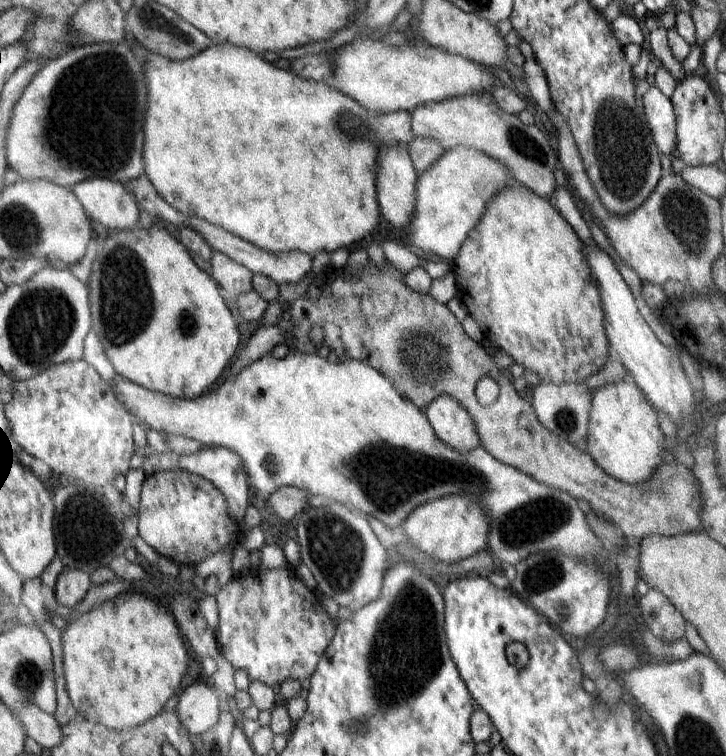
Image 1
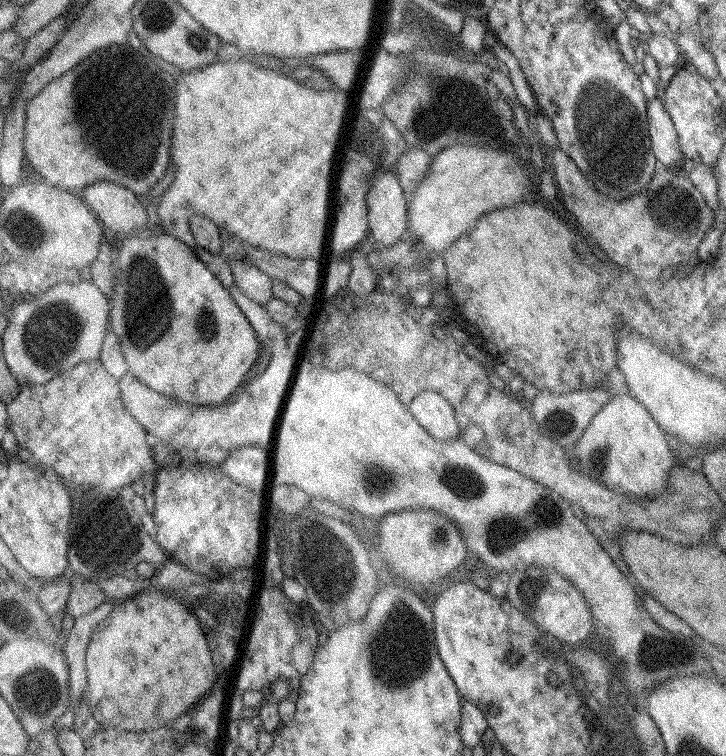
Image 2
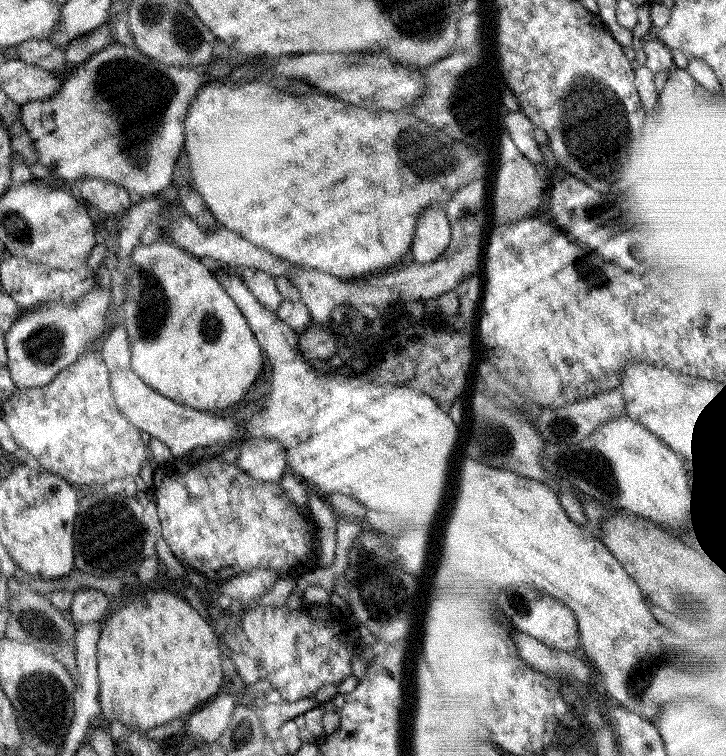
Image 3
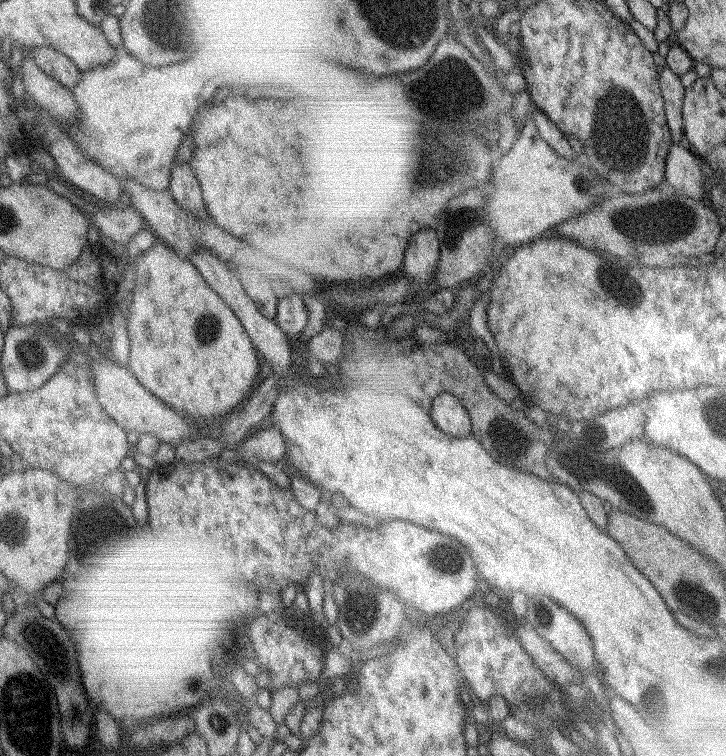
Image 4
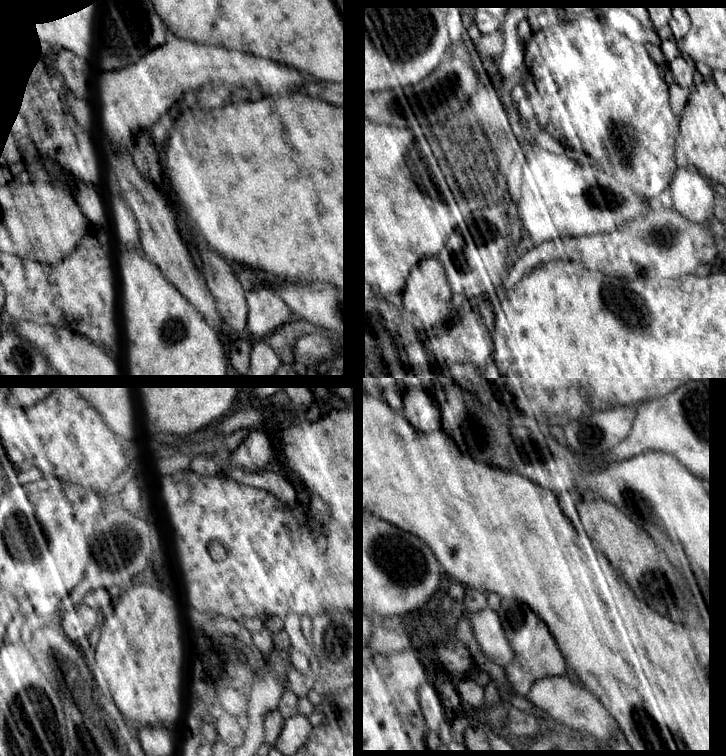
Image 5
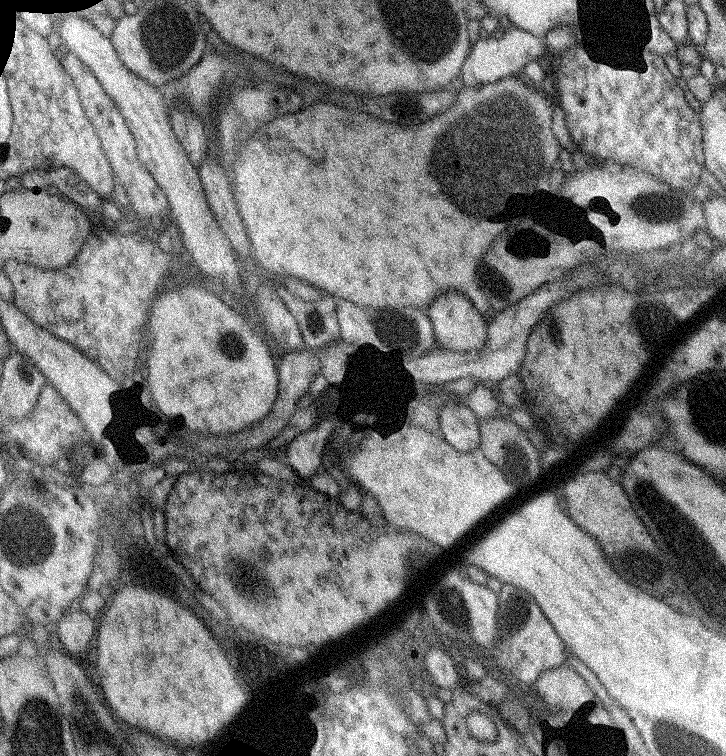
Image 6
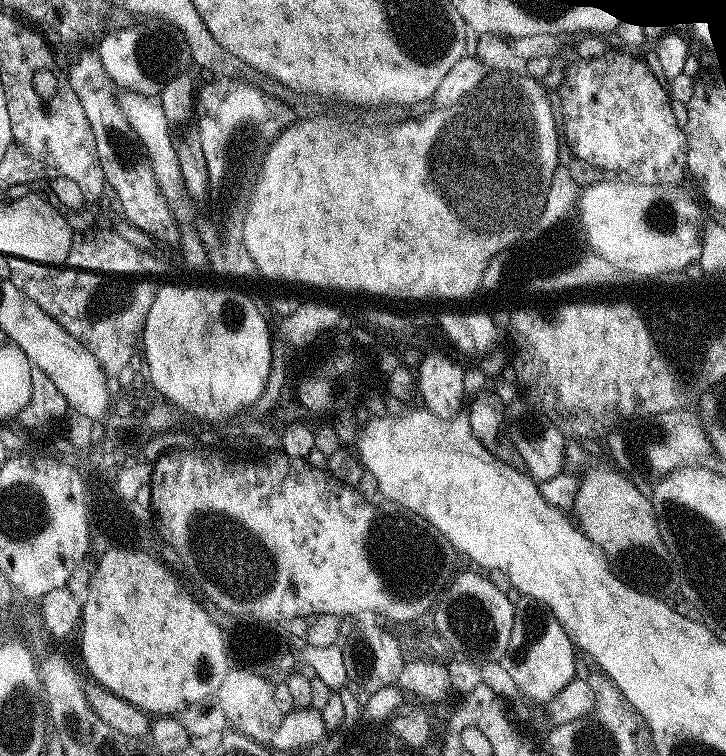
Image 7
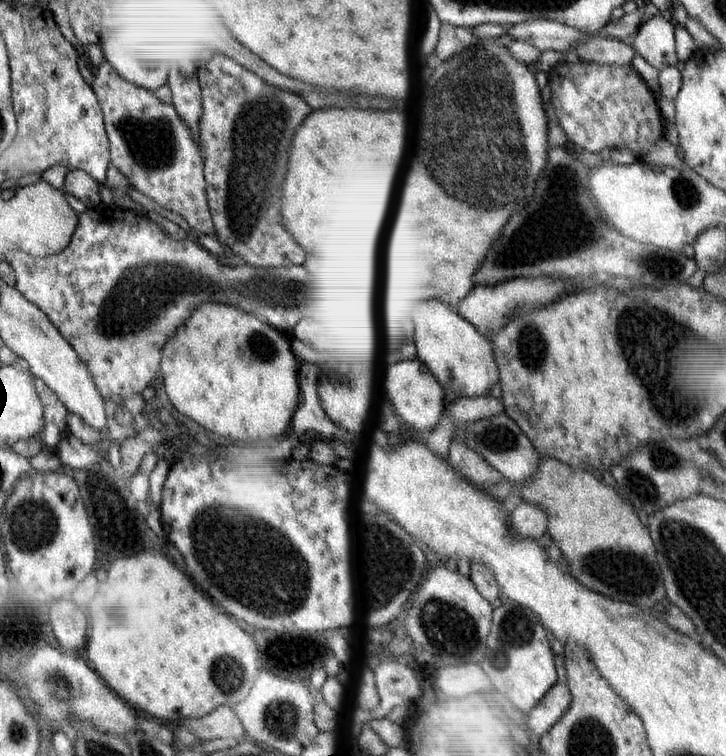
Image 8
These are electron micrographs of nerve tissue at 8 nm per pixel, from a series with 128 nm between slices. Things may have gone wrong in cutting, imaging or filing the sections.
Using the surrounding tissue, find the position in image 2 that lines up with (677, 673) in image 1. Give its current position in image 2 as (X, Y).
(671, 672)

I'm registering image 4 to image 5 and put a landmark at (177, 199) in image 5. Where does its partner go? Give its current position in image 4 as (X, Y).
(217, 201)

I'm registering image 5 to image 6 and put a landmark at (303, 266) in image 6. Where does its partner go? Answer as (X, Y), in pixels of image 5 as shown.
(257, 254)

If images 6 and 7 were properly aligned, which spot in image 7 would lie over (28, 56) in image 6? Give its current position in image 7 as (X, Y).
(25, 64)

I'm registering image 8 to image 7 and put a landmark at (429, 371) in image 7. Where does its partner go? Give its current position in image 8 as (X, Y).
(406, 390)

